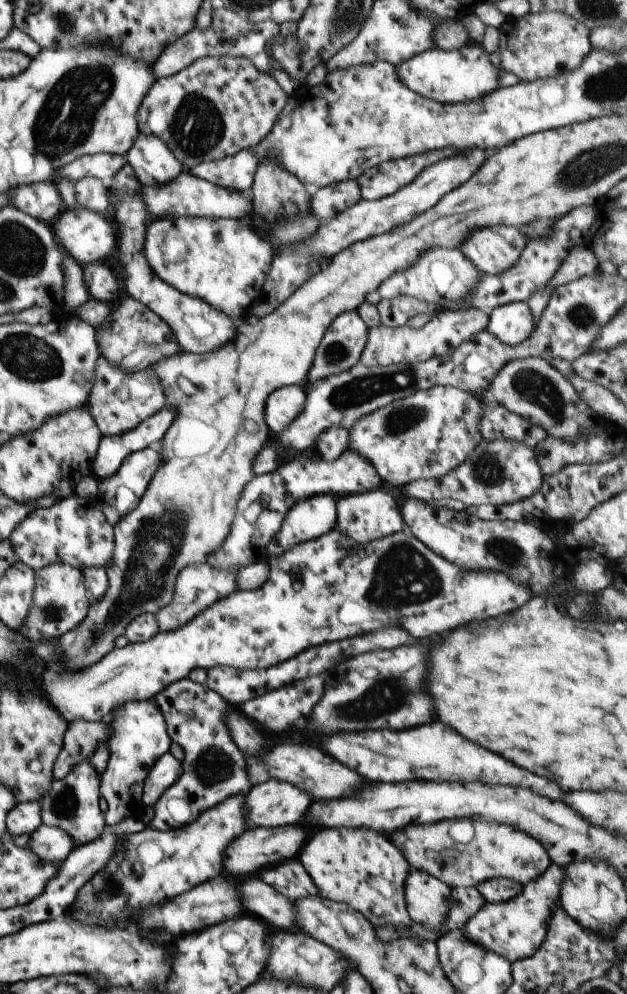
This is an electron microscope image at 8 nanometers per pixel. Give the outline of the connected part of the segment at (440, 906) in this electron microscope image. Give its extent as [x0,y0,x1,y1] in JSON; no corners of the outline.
[404,867,452,930]

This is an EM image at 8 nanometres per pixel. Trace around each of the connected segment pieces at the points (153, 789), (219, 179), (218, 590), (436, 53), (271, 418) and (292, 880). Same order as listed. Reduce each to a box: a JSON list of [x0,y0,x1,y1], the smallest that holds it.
[[142,752,182,807],[190,149,258,193],[155,562,238,634],[395,42,498,104],[264,386,306,434],[260,858,319,902]]

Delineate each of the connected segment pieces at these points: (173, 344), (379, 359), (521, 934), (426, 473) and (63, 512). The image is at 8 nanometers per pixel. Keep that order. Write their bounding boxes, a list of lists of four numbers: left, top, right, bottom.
[[95,296,181,372],[360,307,489,367],[461,863,564,963],[348,385,484,489],[10,495,114,570]]

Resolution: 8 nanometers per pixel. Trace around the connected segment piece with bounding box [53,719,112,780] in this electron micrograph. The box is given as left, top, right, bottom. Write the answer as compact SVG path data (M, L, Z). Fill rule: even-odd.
M74 719L74 722L68 724L62 750L54 763L53 778L64 780L76 764L83 760L88 762L92 758L99 744L108 744L110 736L112 728L107 719L96 723Z

